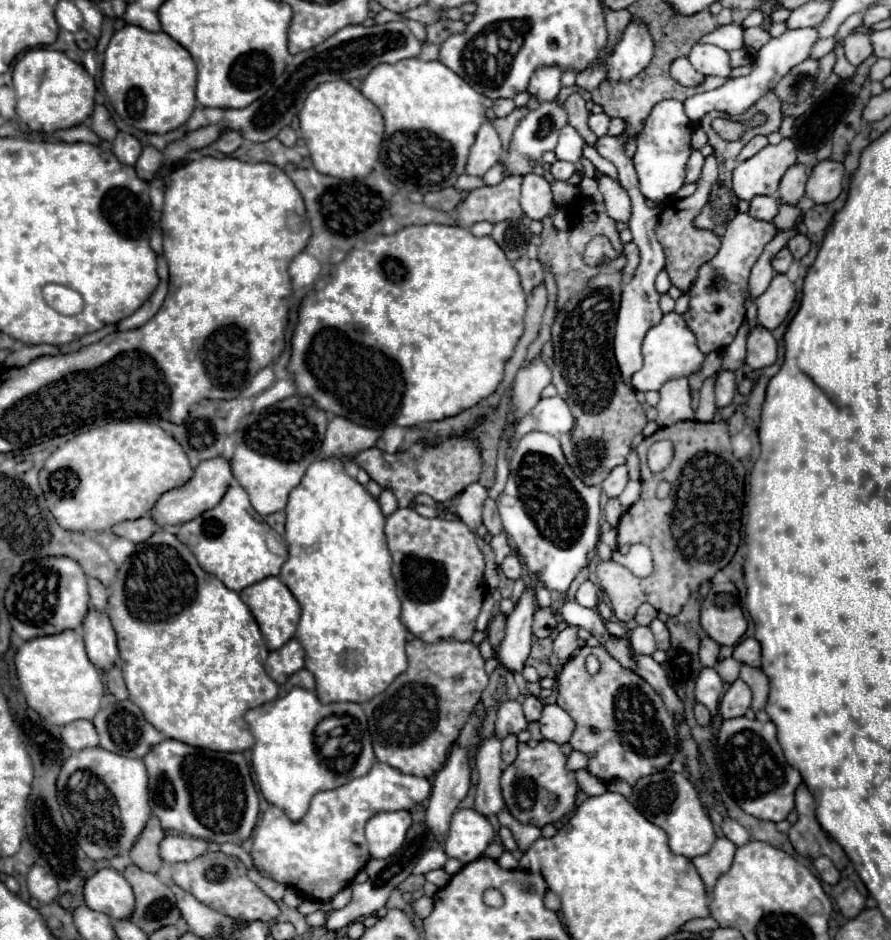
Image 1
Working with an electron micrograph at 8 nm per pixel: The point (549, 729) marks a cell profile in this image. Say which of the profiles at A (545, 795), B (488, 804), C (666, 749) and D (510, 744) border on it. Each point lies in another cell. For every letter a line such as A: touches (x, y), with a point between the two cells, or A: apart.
A: touches (551, 741)
B: apart
C: touches (569, 715)
D: apart

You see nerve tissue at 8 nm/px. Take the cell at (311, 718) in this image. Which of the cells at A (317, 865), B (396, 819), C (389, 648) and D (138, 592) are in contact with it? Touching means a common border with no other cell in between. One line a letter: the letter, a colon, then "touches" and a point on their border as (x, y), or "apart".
A: touches (317, 793)
B: apart
C: touches (335, 702)
D: touches (247, 722)

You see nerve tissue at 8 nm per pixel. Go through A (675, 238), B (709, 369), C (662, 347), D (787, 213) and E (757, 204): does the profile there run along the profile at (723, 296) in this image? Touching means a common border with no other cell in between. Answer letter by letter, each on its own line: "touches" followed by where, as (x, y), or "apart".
A: touches (703, 262)
B: touches (713, 351)
C: touches (693, 335)
D: touches (775, 225)
E: touches (758, 219)

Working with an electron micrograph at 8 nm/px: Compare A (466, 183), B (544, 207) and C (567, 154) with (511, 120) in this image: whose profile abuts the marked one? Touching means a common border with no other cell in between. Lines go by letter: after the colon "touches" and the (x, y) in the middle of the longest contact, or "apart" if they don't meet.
A: apart
B: apart
C: apart

